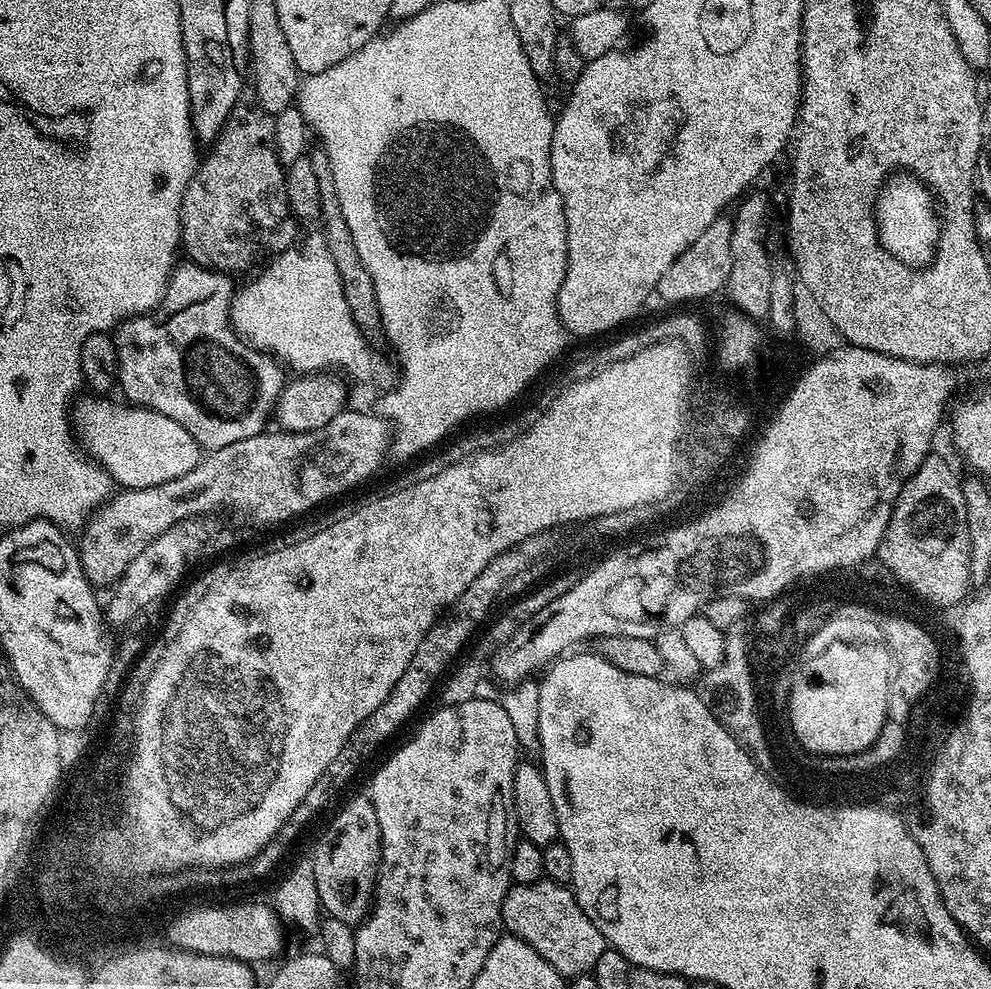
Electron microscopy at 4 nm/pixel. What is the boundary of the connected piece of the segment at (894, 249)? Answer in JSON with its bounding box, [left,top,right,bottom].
[876,174,940,266]

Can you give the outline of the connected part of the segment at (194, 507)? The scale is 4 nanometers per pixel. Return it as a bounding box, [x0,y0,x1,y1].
[78,410,390,586]

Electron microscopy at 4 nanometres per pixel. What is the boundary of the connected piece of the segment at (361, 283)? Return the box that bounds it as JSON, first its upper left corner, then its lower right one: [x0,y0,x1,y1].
[308,146,380,332]

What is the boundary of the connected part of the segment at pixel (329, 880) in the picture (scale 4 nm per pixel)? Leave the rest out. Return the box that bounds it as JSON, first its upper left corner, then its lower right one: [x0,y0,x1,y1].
[310,795,380,926]

